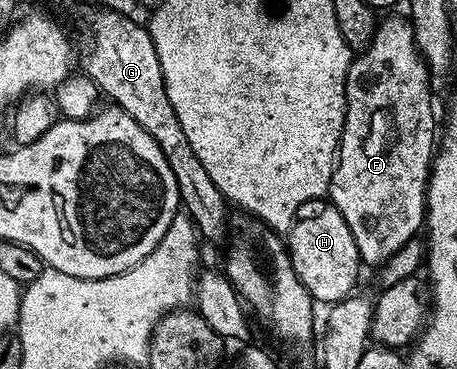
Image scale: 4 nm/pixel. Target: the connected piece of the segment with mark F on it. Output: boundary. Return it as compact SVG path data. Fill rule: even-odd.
M407 16L388 17L377 24L372 35L372 42L363 52L357 52L350 63L350 71L346 75L346 119L344 130L340 132L340 151L336 154L336 170L332 172L332 182L328 188L330 204L340 212L342 219L346 219L346 227L350 227L350 235L354 235L354 243L358 243L361 262L365 266L376 265L383 267L390 258L408 241L421 232L426 221L426 202L428 199L428 174L434 160L434 146L438 141L438 121L432 114L432 85L428 72L428 63L424 60L416 46L412 22Z

